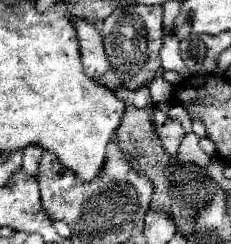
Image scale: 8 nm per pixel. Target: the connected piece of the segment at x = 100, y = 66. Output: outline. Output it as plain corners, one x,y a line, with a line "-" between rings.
74,17
72,25
76,27
84,73
88,77
92,77
92,79
102,77
108,71
106,53
104,53
104,47
102,47
102,35
94,29
92,23
86,23
86,21
78,19
78,17

